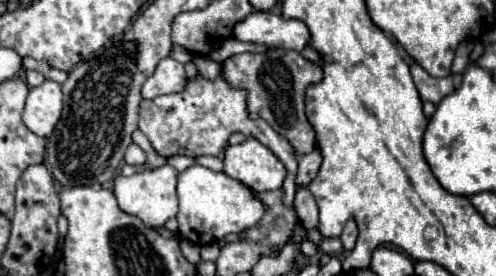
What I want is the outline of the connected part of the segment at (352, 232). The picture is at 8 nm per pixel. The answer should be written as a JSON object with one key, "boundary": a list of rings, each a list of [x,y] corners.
{"boundary":[[[348,220],[346,226],[344,226],[344,232],[342,232],[342,236],[340,236],[344,250],[352,250],[354,244],[356,244],[356,238],[358,238],[358,228],[356,228],[354,220]]]}

